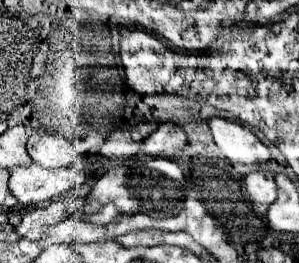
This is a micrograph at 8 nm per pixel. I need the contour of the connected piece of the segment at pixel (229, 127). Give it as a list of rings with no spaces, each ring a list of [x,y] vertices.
[[[210,118],[208,124],[222,158],[240,164],[268,162],[272,158],[266,144],[262,144],[250,128],[226,118]]]

